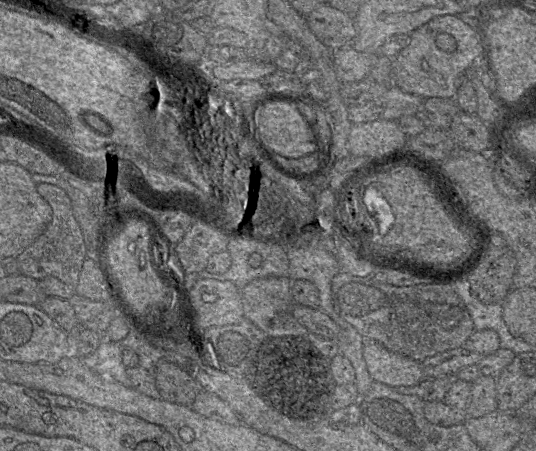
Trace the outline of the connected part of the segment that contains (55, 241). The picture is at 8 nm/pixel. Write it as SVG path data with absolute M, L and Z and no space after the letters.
M37 184L37 192L50 205L52 219L45 231L25 250L16 256L19 273L37 281L53 276L75 289L84 260L87 258L82 231L74 218L66 192L56 185Z

